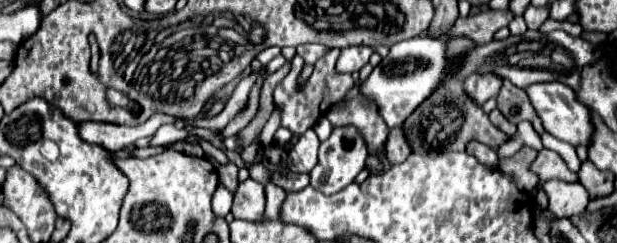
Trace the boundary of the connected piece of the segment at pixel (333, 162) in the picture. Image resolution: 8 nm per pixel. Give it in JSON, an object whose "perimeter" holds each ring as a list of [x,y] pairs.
{"perimeter":[[[353,127],[333,129],[331,137],[325,143],[321,143],[319,163],[309,173],[309,177],[311,177],[309,185],[325,195],[333,195],[355,181],[355,177],[365,169],[365,159],[367,159],[367,147],[365,147],[361,135]]]}

